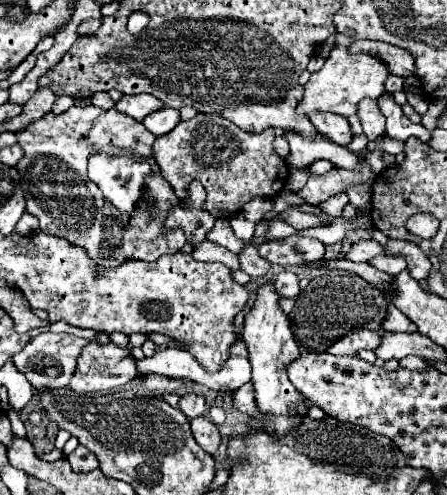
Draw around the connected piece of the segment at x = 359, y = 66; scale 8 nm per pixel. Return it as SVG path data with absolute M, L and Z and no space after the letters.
M337 35L337 47L329 53L325 65L321 71L313 73L311 79L305 83L305 95L299 101L297 113L303 117L309 117L313 113L335 113L335 115L343 115L343 117L351 117L357 111L357 103L365 97L379 97L385 93L385 79L389 75L387 67L371 55L359 53L359 55L351 55L347 51L347 45L353 39L347 35Z

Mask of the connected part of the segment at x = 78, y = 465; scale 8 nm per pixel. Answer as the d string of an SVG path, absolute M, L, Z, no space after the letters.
M79 445L73 453L67 455L67 461L71 463L71 469L75 473L87 473L87 471L93 471L99 467L99 461L97 457L83 445Z

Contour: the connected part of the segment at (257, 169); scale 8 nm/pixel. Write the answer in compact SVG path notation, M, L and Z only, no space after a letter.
M197 113L193 119L181 121L173 131L155 139L153 159L179 199L187 195L189 185L197 179L207 191L203 209L215 219L229 219L229 215L241 213L243 205L251 199L271 199L285 187L289 167L273 149L275 137L277 133L271 127L263 133L247 133L219 115Z

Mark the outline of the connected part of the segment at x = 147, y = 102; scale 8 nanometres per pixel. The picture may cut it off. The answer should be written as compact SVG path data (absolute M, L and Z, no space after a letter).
M141 93L141 95L125 95L117 105L115 109L133 117L135 121L143 121L149 113L153 111L159 111L163 109L165 105L157 99L157 97L151 97L147 93Z

